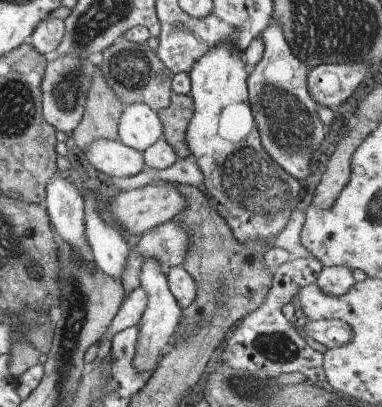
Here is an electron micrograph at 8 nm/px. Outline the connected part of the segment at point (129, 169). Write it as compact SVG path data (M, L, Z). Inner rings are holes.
M94 140L85 148L84 156L95 172L104 176L134 176L146 169L142 152L120 140Z

